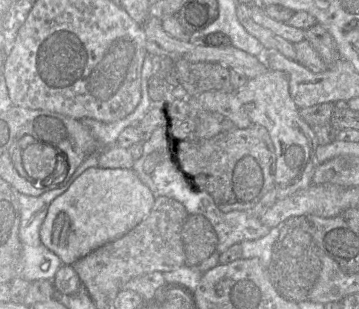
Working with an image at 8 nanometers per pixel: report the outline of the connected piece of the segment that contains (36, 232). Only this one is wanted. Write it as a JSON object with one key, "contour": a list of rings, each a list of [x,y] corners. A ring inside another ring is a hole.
{"contour":[[[93,153],[88,156],[82,164],[77,167],[69,180],[67,180],[61,187],[45,191],[39,196],[29,196],[25,194],[18,195],[18,202],[20,208],[20,226],[19,226],[19,239],[22,247],[22,262],[23,269],[19,277],[29,281],[30,283],[36,280],[49,280],[52,281],[55,277],[57,270],[63,265],[60,258],[51,250],[49,250],[40,239],[40,228],[46,217],[47,210],[51,202],[61,194],[63,194],[71,185],[71,183],[80,176],[86,169],[98,166],[99,153]]]}

